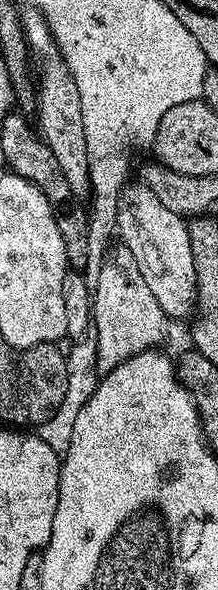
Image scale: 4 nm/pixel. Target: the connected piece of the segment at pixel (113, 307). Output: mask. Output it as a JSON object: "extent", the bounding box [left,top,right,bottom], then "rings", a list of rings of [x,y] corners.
{"extent":[91,247,169,374],"rings":[[[116,247],[115,257],[104,266],[93,280],[91,297],[91,319],[97,326],[97,370],[101,374],[112,372],[121,362],[133,358],[138,352],[152,351],[167,336],[169,317],[161,306],[157,306],[157,298],[145,286],[145,278],[137,270],[133,262],[133,254],[125,247]]]}

